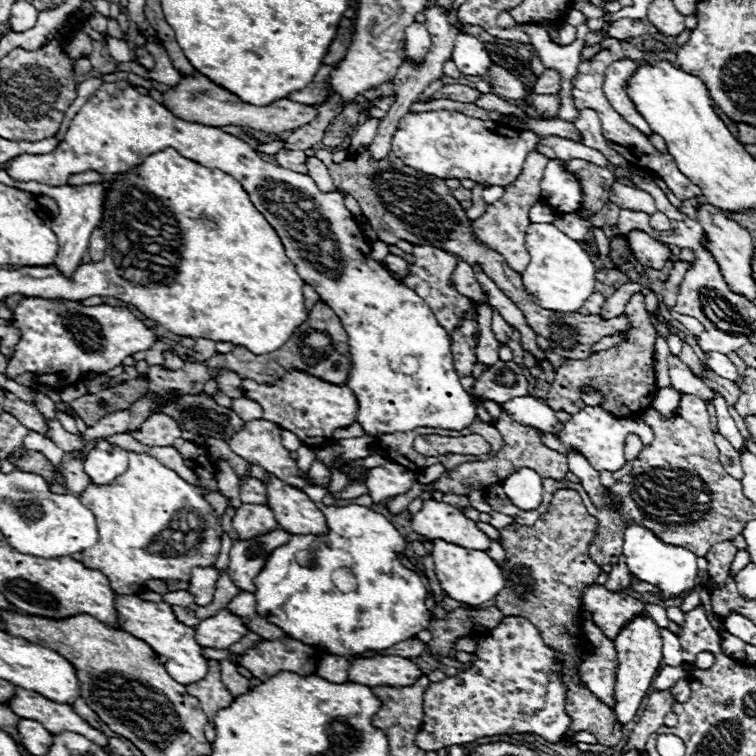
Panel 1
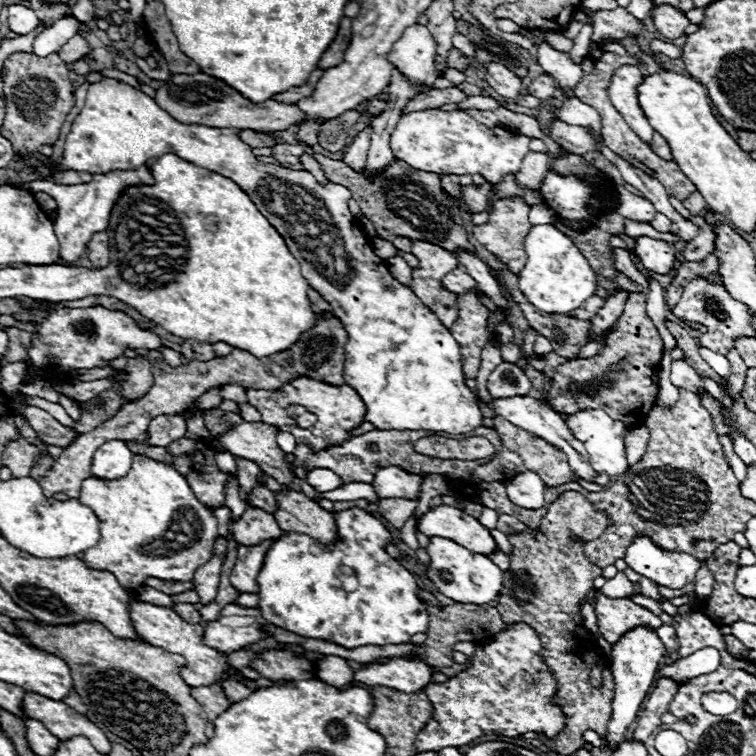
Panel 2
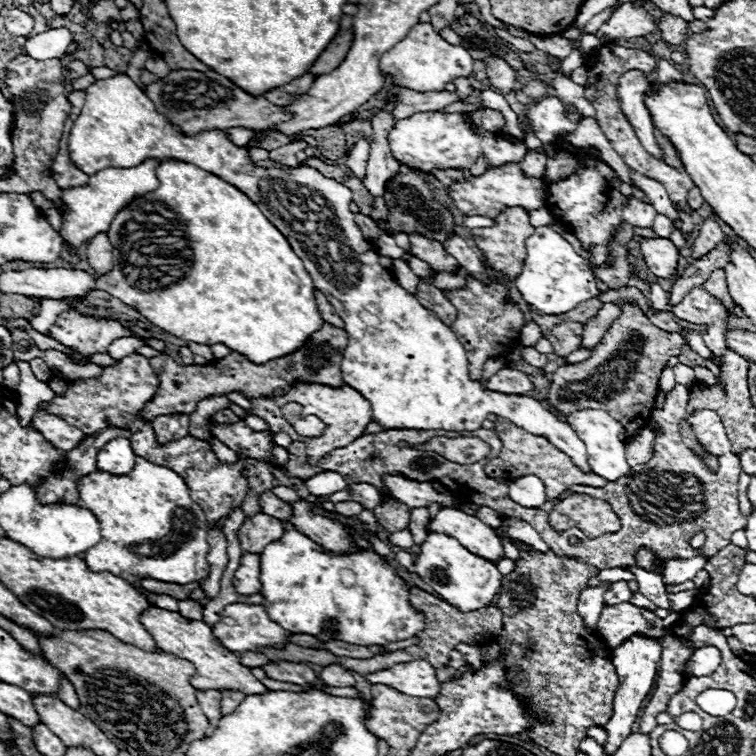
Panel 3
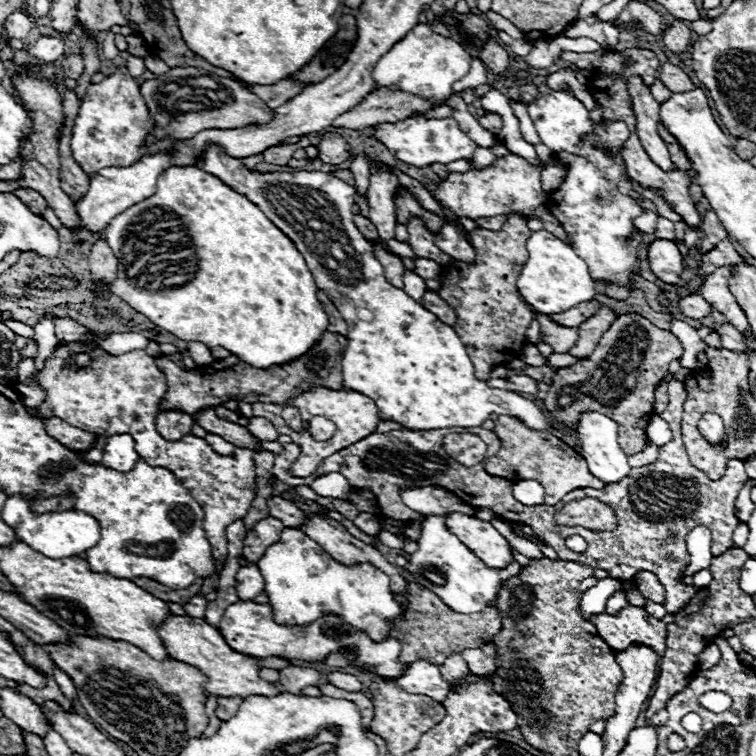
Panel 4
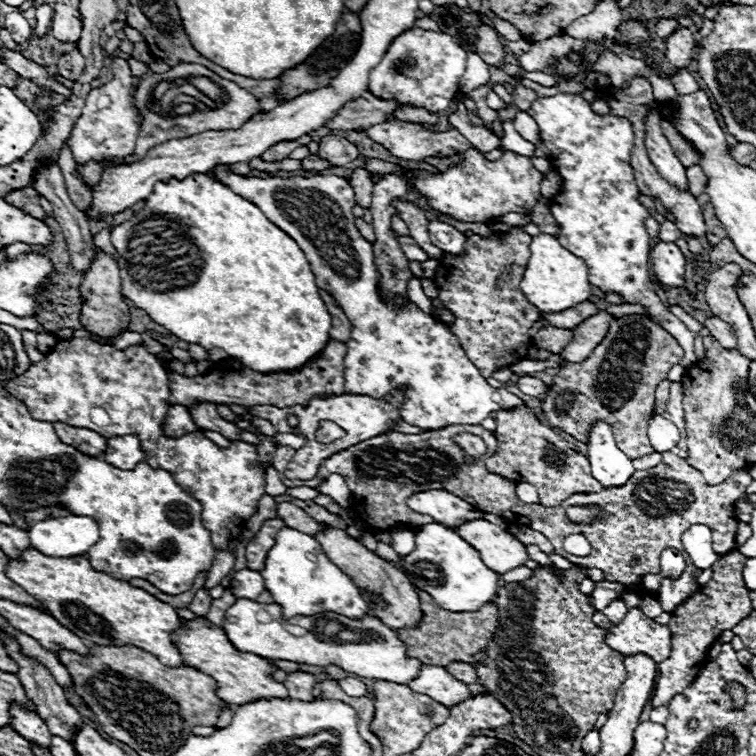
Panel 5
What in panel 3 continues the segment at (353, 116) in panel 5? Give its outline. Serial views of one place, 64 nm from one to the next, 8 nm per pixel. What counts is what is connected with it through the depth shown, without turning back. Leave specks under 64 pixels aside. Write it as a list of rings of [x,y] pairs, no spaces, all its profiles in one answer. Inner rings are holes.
[[[406,88],[398,90],[398,106],[394,110],[394,118],[402,120],[416,112],[428,112],[428,110],[442,110],[452,102],[458,102],[458,92],[410,92]]]

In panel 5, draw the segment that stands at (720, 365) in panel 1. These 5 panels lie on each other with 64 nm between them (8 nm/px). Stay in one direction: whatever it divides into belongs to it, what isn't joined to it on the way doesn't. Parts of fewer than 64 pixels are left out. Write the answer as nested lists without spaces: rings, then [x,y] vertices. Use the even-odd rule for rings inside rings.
[[[562,92],[554,94],[554,96],[536,98],[534,104],[530,106],[528,114],[536,120],[536,124],[540,128],[542,144],[550,150],[550,162],[562,176],[562,186],[560,186],[558,194],[548,200],[550,212],[560,226],[558,242],[564,248],[568,248],[570,252],[574,252],[576,256],[582,256],[582,260],[586,260],[590,284],[598,286],[602,292],[622,294],[624,302],[630,302],[630,304],[640,302],[642,306],[646,306],[650,310],[654,322],[660,322],[662,328],[666,328],[666,332],[670,332],[678,340],[678,344],[684,348],[682,366],[688,368],[690,364],[694,364],[694,360],[698,360],[694,354],[696,334],[690,332],[684,326],[684,322],[678,320],[668,308],[664,308],[664,304],[656,296],[656,292],[650,284],[650,278],[648,278],[650,248],[652,246],[650,246],[650,236],[644,228],[644,218],[650,214],[638,202],[640,190],[636,186],[632,166],[630,166],[630,150],[634,146],[632,124],[626,118],[618,118],[618,116],[598,116],[592,112],[590,104],[582,96],[562,94]]]

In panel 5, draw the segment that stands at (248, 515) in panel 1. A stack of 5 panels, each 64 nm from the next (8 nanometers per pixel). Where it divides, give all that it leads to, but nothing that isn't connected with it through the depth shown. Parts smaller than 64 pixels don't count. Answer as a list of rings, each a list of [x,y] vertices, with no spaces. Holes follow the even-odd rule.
[[[280,518],[266,520],[262,524],[262,528],[256,532],[256,536],[248,540],[248,544],[246,544],[246,564],[248,564],[250,570],[258,570],[258,572],[262,570],[264,560],[266,560],[266,552],[274,546],[276,534],[282,526],[284,526],[284,522]]]

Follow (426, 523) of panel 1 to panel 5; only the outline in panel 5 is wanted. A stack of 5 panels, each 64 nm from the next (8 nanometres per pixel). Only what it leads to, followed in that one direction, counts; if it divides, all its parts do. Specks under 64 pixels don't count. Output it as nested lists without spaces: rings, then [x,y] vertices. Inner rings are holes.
[[[482,518],[468,520],[456,526],[454,530],[468,544],[474,544],[482,560],[486,560],[486,566],[498,574],[504,574],[510,568],[522,566],[524,560],[528,558],[522,542],[518,542],[512,534],[508,534],[506,530],[500,530],[496,524],[488,520],[482,520]]]

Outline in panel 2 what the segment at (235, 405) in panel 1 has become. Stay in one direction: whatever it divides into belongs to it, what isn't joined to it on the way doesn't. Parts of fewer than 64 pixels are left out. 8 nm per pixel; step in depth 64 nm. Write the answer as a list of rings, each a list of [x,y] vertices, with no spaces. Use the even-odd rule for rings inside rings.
[[[240,402],[238,408],[240,408],[240,416],[242,416],[242,420],[250,420],[250,422],[258,422],[258,420],[260,420],[260,416],[258,416],[258,412],[256,412],[256,408],[254,408],[252,404],[248,404],[248,402]]]

